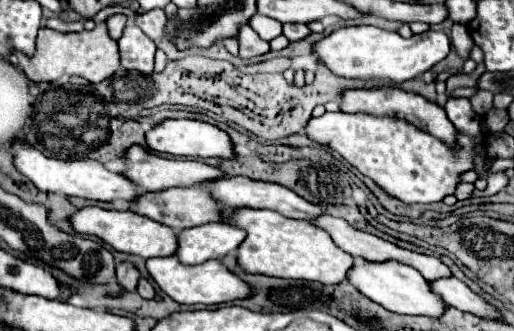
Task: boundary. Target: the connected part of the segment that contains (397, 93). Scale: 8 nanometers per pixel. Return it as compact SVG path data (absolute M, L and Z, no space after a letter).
M383 87L383 89L351 89L345 91L341 97L341 111L345 113L369 113L369 115L381 115L381 117L395 117L395 119L403 119L411 125L415 125L417 129L437 137L439 141L443 141L445 145L455 147L457 145L457 129L453 127L453 123L447 119L447 113L443 107L439 107L437 103L427 101L425 97L417 95L417 93L407 93L403 89L397 87Z

